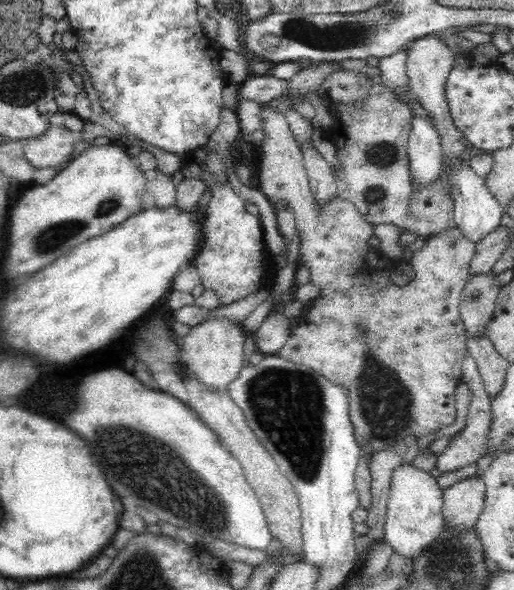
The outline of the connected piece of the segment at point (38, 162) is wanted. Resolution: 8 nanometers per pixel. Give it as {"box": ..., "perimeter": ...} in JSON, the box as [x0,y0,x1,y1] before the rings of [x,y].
{"box":[24,124,73,168],"perimeter":[[[49,124],[41,136],[27,139],[24,155],[35,168],[55,168],[73,154],[73,134],[67,127]]]}

